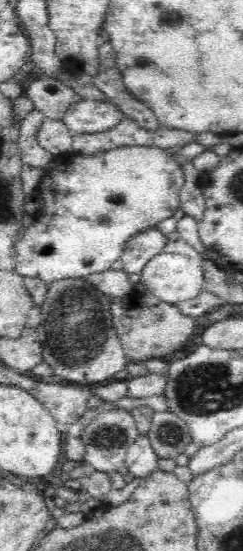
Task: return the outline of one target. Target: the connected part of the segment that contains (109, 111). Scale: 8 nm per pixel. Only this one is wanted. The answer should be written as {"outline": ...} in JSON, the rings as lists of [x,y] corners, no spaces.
{"outline":[[[84,98],[73,103],[62,120],[73,134],[98,133],[115,128],[123,117],[119,108],[108,100]]]}

